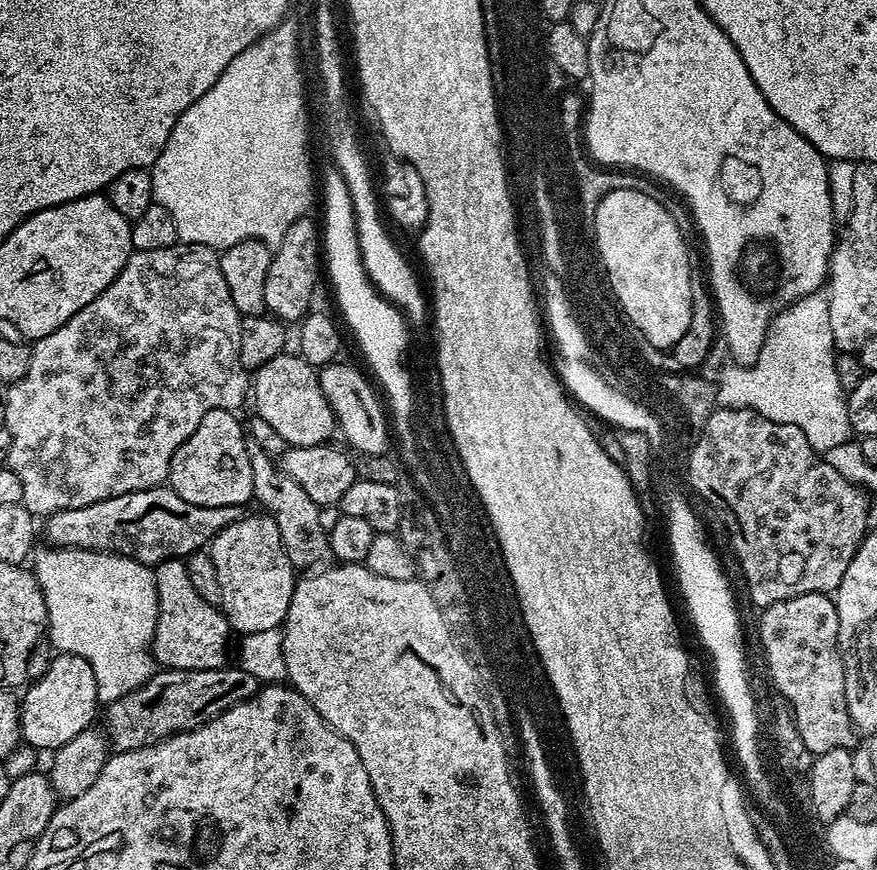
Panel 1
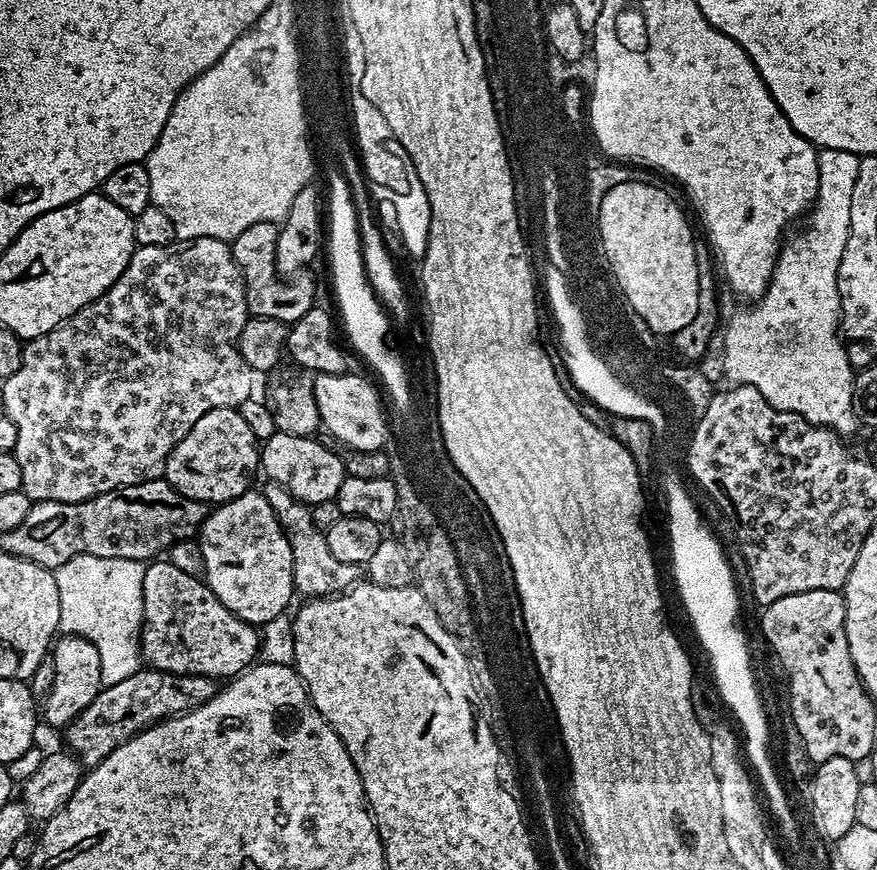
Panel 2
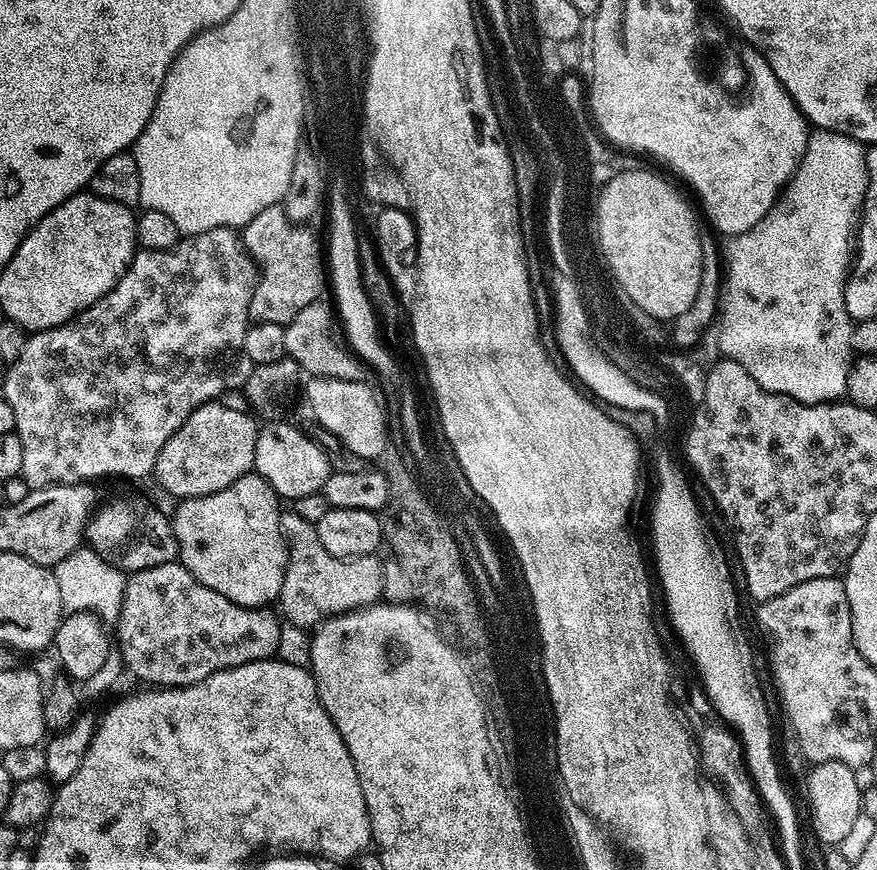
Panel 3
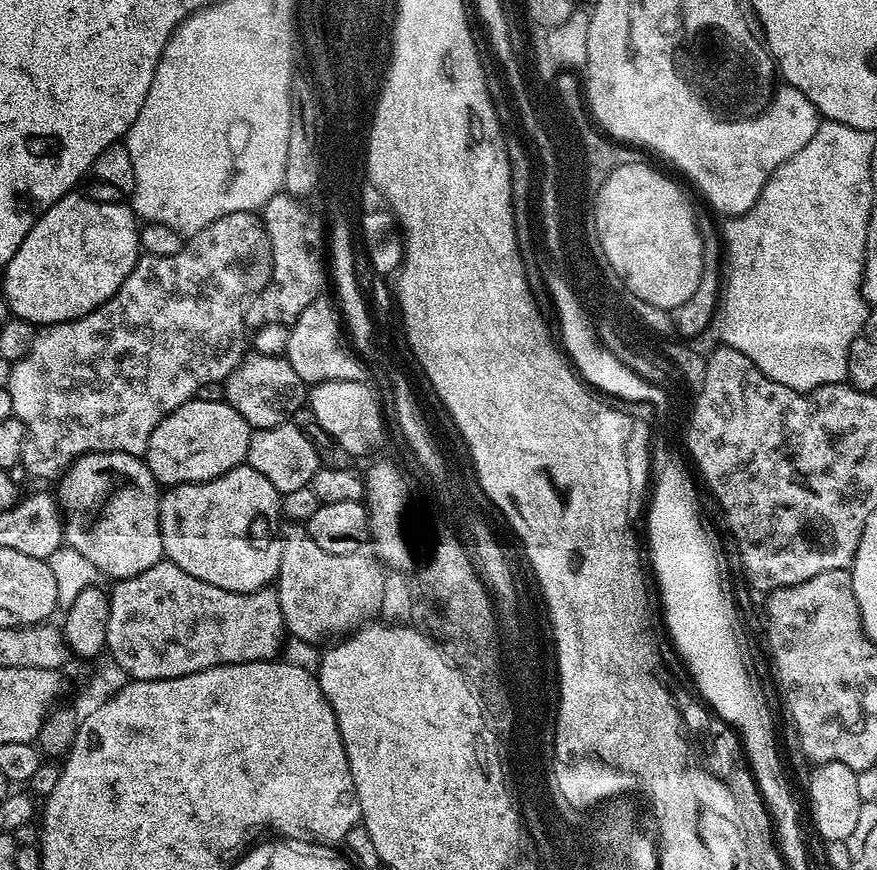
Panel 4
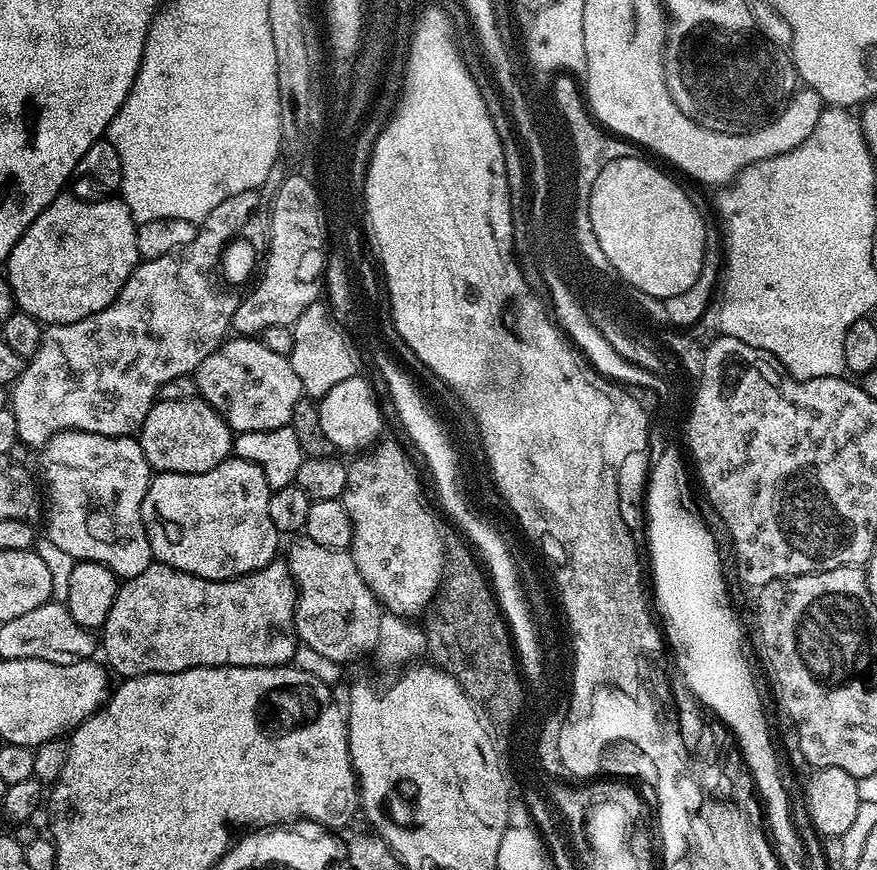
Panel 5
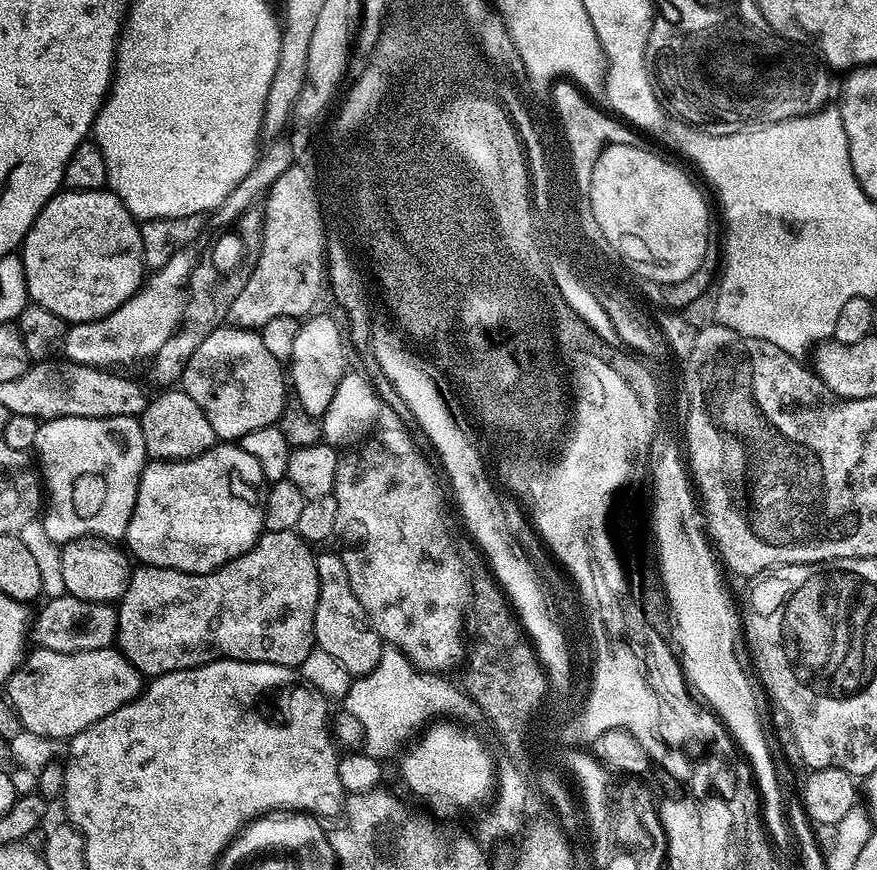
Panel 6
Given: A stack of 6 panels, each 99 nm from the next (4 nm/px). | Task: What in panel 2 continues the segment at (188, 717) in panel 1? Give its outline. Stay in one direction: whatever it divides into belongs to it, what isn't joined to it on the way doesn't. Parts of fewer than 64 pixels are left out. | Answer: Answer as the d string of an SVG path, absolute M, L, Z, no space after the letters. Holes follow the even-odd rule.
M151 666L141 667L139 672L130 674L123 682L101 687L100 692L63 729L62 735L67 751L71 752L85 769L98 766L122 742L136 736L142 729L157 724L159 720L169 720L183 712L202 706L218 691L218 684L211 676L179 676L173 672L159 672Z

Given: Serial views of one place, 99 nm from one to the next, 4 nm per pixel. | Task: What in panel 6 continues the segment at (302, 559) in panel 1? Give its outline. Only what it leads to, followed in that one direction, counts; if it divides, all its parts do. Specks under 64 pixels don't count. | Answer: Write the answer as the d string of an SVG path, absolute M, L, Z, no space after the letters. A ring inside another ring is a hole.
M320 552L316 557L318 566L318 606L314 610L315 647L326 650L346 666L352 677L365 676L378 666L386 644L380 639L368 621L368 611L358 602L350 584L350 574L346 574L343 555Z

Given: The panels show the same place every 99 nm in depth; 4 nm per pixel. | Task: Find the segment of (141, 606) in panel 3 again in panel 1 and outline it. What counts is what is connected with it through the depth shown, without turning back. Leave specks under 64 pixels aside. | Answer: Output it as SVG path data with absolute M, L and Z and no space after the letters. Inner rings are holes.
M183 559L164 560L155 565L158 594L158 622L154 630L151 653L153 661L167 670L210 670L229 663L228 620L217 605L206 602L190 583L187 563Z

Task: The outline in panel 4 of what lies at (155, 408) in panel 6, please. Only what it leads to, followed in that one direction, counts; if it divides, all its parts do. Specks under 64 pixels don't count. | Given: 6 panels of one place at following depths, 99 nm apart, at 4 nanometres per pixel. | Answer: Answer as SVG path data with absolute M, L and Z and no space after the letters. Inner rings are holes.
M223 399L188 400L174 410L150 434L146 463L157 484L201 484L234 470L248 459L248 447L254 429Z

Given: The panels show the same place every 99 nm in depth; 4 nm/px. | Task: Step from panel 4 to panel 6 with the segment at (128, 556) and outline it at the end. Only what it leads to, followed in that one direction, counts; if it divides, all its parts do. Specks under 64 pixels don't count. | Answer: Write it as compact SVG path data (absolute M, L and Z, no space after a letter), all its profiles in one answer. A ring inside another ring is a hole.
M134 416L58 417L43 421L39 427L34 456L46 489L46 511L42 516L46 534L50 534L52 541L61 546L84 537L95 537L109 542L123 541L127 537L134 514L140 476L149 459L139 419Z

